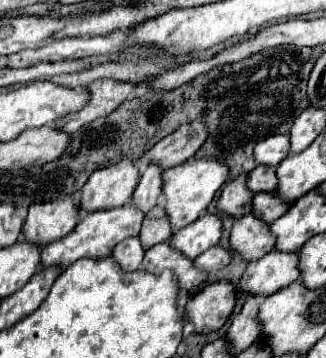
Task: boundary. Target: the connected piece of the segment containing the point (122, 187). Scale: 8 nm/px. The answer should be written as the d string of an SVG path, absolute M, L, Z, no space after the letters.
M121 159L115 165L97 169L83 187L79 203L81 213L113 209L129 203L139 177L139 167L131 159Z

